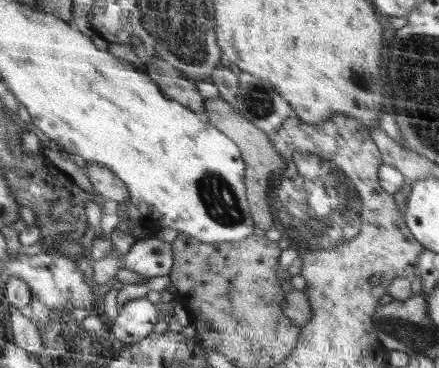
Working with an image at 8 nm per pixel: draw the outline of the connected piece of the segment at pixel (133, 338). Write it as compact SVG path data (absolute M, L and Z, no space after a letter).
M148 297L134 299L122 305L122 311L112 326L112 331L126 346L133 346L150 337L156 331L158 309Z

